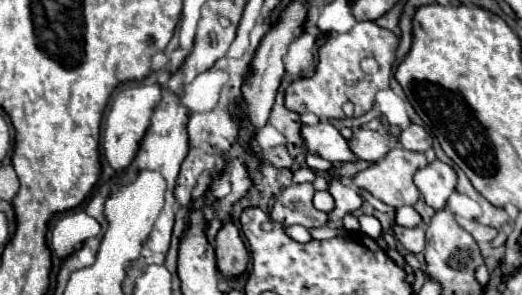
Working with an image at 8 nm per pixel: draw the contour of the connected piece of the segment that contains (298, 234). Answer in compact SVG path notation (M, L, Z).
M286 226L286 234L290 238L294 238L296 242L308 242L310 240L310 234L304 226Z

